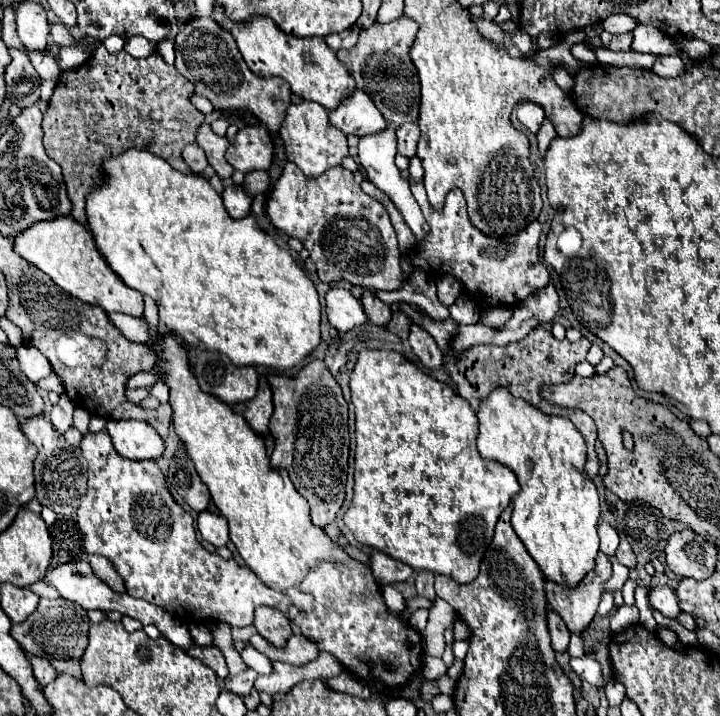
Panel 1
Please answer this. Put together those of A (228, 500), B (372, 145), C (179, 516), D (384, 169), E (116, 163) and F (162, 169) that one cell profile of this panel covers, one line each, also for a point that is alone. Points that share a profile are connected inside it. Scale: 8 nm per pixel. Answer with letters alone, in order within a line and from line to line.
A
B D
C
E F

